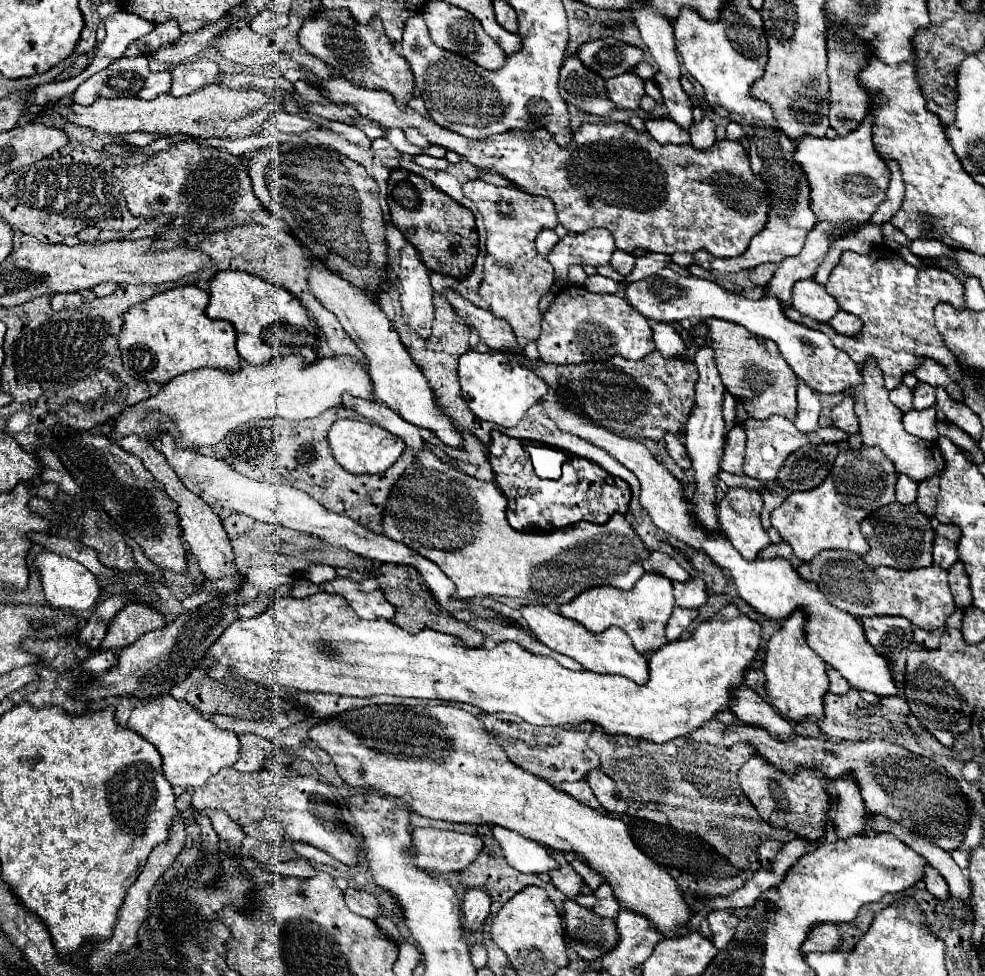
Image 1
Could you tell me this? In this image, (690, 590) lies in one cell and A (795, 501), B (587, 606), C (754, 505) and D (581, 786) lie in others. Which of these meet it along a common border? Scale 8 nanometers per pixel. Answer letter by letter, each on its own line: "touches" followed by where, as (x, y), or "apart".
A: apart
B: touches (673, 594)
C: apart
D: apart

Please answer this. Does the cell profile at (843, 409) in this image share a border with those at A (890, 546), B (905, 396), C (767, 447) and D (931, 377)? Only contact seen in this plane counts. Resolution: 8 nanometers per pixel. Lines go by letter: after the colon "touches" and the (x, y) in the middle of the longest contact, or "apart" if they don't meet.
A: apart
B: apart
C: touches (840, 428)
D: apart

